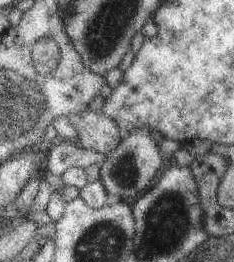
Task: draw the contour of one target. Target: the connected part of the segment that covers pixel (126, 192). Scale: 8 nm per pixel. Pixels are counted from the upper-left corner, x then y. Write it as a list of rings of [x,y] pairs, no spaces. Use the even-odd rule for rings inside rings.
[[[139,126],[127,134],[103,160],[99,168],[99,178],[107,194],[117,194],[121,200],[125,198],[135,198],[139,192],[147,190],[151,186],[151,180],[157,176],[157,170],[161,166],[163,154],[159,150],[159,142],[151,138],[151,128]]]

